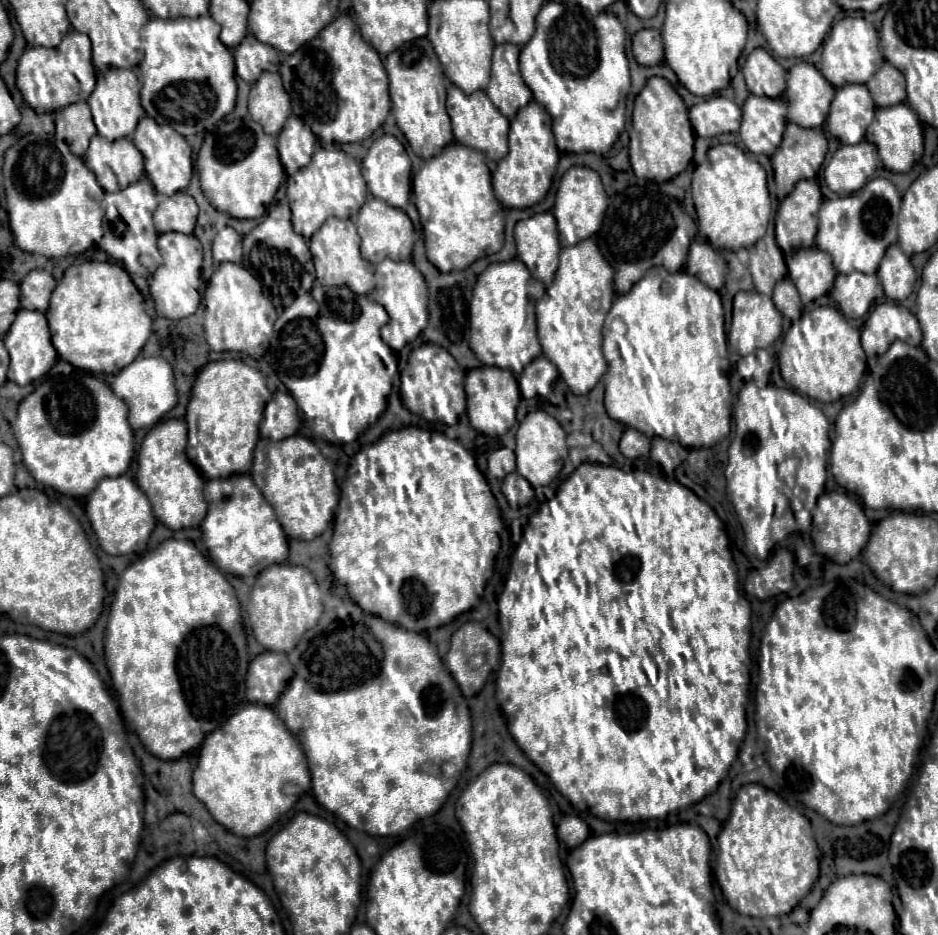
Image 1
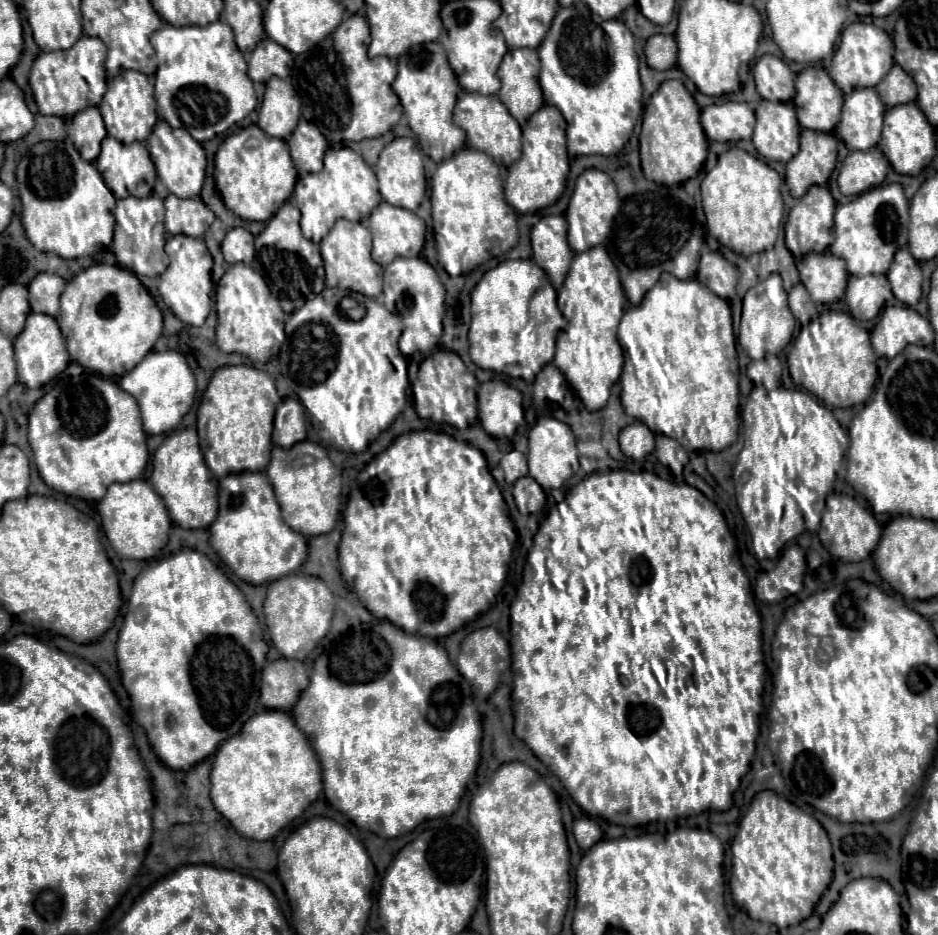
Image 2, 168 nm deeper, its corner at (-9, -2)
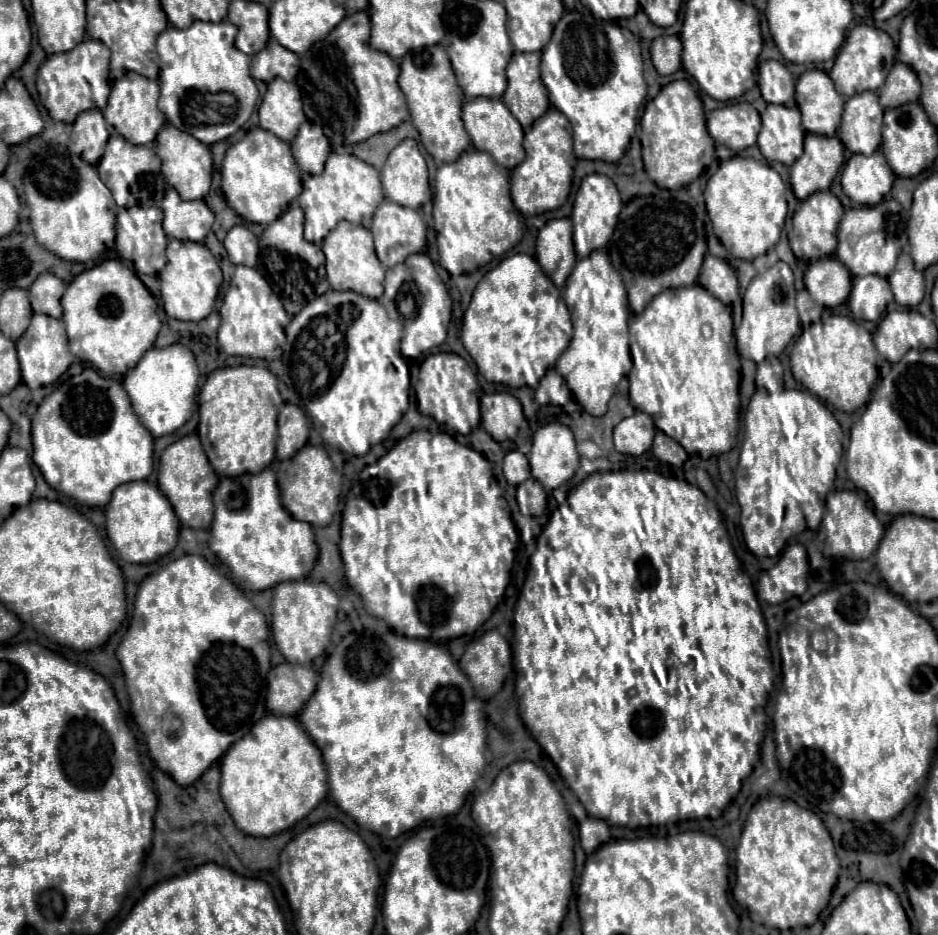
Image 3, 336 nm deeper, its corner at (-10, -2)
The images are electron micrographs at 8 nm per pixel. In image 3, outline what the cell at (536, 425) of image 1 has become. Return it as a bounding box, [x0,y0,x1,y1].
[529,423,579,489]

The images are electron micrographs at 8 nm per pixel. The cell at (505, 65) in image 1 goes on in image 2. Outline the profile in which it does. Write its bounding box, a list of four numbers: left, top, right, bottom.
[498,47,542,125]

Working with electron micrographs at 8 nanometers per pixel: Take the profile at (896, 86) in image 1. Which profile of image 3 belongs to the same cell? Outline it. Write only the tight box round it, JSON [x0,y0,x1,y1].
[879,63,921,109]

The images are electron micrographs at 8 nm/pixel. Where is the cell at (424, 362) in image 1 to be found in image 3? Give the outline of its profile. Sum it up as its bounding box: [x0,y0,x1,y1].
[415,353,479,435]

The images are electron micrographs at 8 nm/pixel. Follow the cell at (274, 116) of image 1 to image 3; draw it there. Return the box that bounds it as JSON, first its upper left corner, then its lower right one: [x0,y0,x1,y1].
[259,79,305,143]

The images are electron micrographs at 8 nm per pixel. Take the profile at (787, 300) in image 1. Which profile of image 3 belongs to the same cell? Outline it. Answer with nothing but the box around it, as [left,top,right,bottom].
[797,289,815,325]

